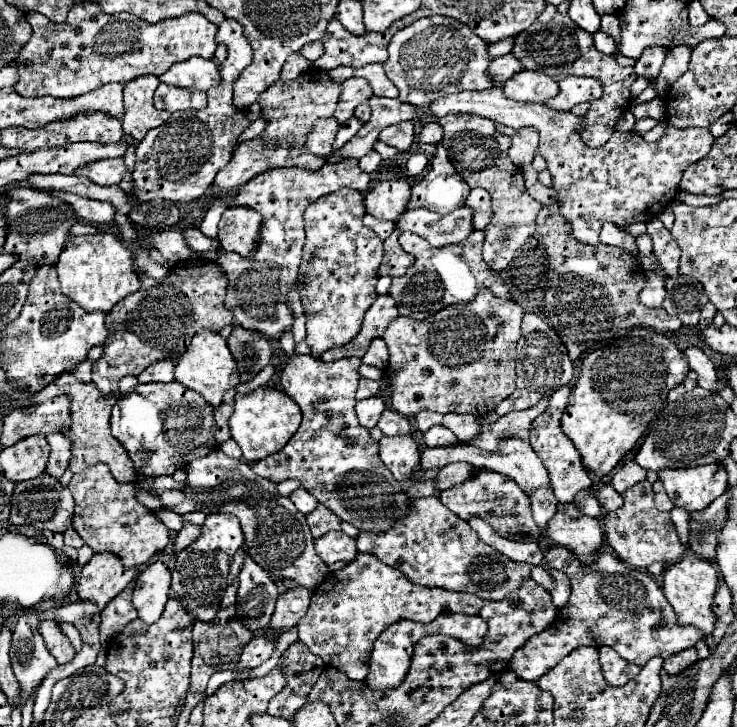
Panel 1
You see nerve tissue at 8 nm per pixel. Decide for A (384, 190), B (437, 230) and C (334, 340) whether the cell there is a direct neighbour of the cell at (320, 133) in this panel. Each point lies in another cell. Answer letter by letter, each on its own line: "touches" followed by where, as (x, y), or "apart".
A: apart
B: apart
C: apart

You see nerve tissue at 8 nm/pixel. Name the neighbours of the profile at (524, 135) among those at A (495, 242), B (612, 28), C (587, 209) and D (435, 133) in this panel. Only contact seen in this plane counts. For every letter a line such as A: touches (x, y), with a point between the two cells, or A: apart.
A: touches (511, 159)
B: apart
C: touches (537, 133)
D: apart

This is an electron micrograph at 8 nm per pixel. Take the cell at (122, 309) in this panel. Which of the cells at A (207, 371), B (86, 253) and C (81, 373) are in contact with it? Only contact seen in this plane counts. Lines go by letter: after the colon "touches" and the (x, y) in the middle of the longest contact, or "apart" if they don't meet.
A: touches (191, 340)
B: touches (128, 295)
C: touches (91, 372)

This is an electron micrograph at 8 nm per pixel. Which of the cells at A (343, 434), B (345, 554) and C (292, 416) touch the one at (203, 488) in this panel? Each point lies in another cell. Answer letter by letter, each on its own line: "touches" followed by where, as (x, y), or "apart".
A: touches (261, 476)
B: touches (319, 555)
C: touches (247, 462)

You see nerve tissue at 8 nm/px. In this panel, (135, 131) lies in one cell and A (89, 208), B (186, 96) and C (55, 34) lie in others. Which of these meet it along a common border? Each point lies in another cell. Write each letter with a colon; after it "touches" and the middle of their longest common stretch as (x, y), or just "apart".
A: apart
B: touches (153, 101)
C: touches (143, 76)

